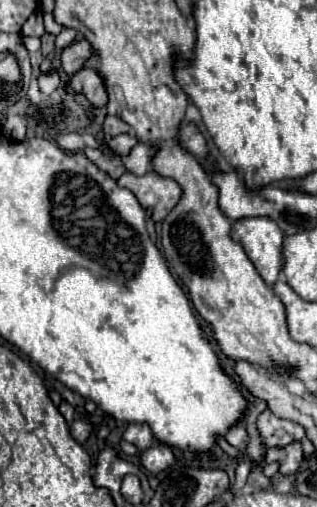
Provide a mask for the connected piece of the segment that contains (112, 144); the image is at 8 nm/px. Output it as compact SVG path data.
M120 134L120 136L114 136L108 140L108 148L116 154L128 154L134 144L136 144L136 138L130 134Z

